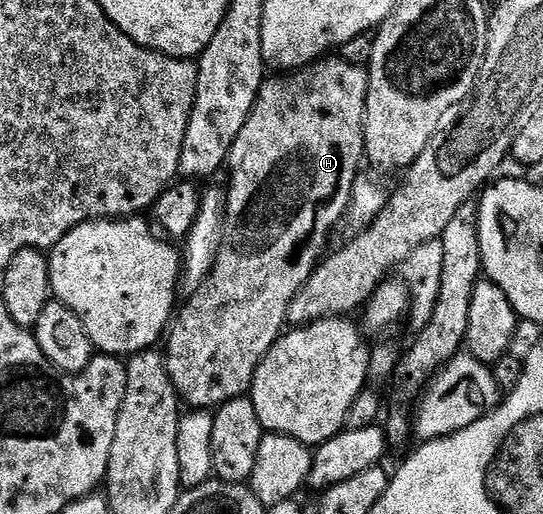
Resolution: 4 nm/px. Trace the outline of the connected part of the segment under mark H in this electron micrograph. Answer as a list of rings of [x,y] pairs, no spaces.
[[[319,59],[312,65],[306,65],[303,69],[282,71],[274,75],[278,77],[267,76],[262,82],[258,98],[244,123],[244,127],[240,127],[240,135],[236,135],[236,143],[232,143],[228,158],[230,186],[224,189],[224,220],[218,256],[214,258],[214,266],[211,267],[209,275],[200,283],[197,291],[185,298],[187,300],[186,306],[183,309],[181,306],[177,310],[172,321],[172,328],[164,341],[167,375],[170,376],[171,383],[174,384],[179,398],[185,404],[187,401],[187,406],[213,410],[215,407],[223,405],[225,401],[231,401],[234,397],[244,397],[249,394],[254,376],[264,359],[264,355],[268,355],[268,351],[287,328],[288,307],[292,307],[292,299],[296,299],[296,291],[300,291],[300,287],[304,287],[304,283],[310,278],[314,268],[318,266],[319,261],[323,260],[324,254],[327,252],[326,244],[330,241],[330,232],[347,216],[350,196],[354,193],[354,182],[360,177],[358,168],[364,165],[366,151],[364,147],[364,119],[366,118],[366,96],[368,95],[370,74],[367,66],[353,65],[341,59],[330,60]]]

